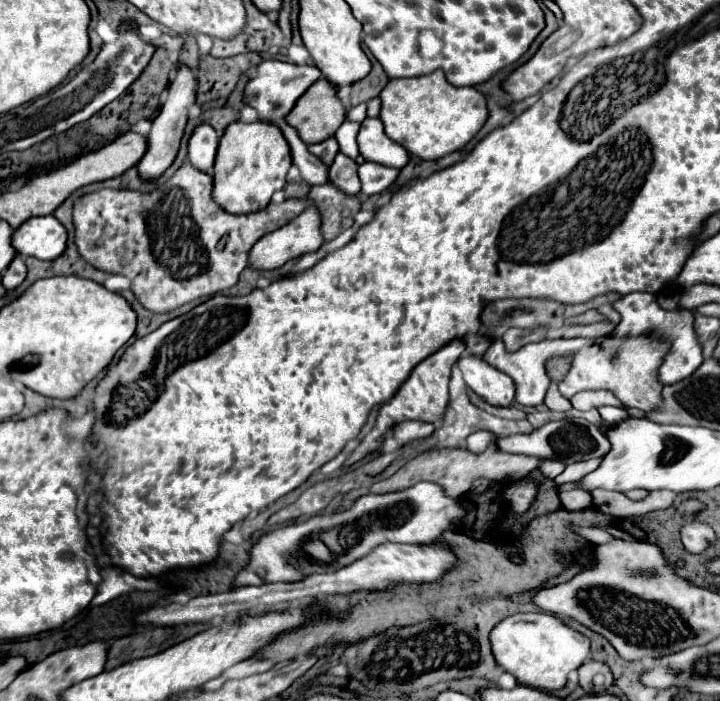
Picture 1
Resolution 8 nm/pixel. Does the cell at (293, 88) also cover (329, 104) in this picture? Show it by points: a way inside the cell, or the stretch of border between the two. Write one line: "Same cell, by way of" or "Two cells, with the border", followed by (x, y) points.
Two cells, with the border (285, 125), (287, 115), (296, 105), (297, 99), (315, 81), (322, 78)

